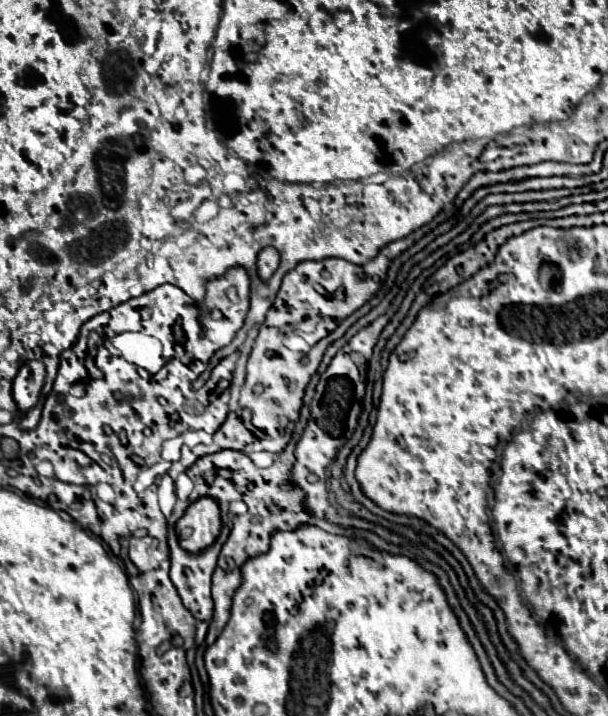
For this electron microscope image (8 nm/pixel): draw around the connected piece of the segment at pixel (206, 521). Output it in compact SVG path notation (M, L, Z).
M200 498L190 504L176 524L176 534L182 550L190 554L204 552L220 534L218 504L212 498Z

